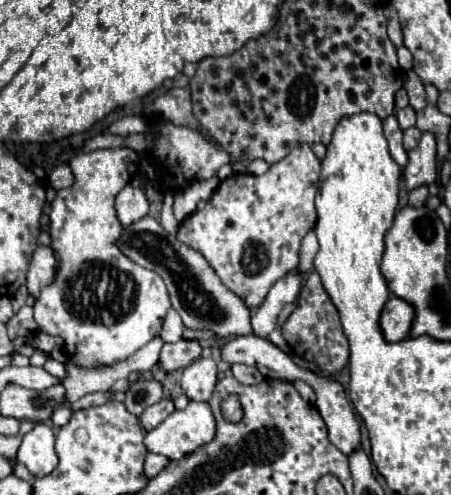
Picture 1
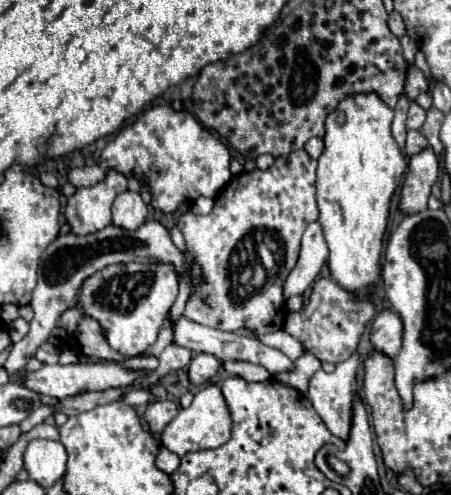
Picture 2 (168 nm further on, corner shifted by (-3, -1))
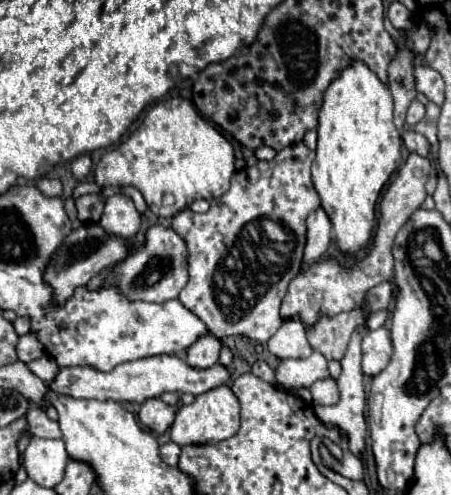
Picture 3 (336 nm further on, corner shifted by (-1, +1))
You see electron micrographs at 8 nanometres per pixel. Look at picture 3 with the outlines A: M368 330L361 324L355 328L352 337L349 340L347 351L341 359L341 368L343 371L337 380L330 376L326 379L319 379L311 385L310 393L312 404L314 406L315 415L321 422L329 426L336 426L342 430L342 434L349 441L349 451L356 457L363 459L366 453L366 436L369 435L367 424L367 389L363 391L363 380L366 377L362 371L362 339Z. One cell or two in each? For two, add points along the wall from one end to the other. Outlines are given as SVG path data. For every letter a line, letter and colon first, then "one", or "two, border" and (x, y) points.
A: two, border (337, 380), (338, 400), (334, 404), (314, 406)

